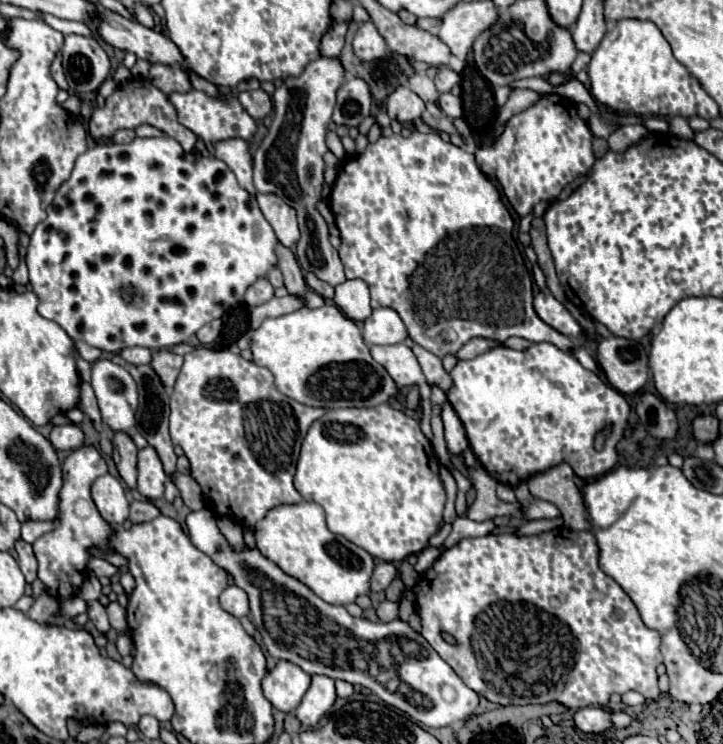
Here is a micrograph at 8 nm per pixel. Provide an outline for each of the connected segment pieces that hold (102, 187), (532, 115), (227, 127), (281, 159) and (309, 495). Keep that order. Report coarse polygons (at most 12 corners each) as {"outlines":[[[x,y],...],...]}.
{"outlines":[[[171,137],[77,157],[25,265],[101,351],[241,303],[277,237]],[[543,95],[477,149],[523,217],[593,167],[575,103]],[[169,93],[179,123],[205,143],[251,139],[255,121],[233,95]],[[339,57],[285,79],[253,155],[259,193],[297,211],[297,259],[345,281],[317,209]],[[389,405],[309,427],[293,485],[397,563],[443,523],[439,459]]]}

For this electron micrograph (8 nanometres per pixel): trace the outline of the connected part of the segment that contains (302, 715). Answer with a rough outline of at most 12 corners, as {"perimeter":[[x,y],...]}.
{"perimeter":[[311,675],[295,715],[307,727],[335,703],[335,681]]}

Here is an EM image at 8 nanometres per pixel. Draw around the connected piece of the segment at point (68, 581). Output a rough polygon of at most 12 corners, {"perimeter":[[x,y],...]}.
{"perimeter":[[95,447],[63,461],[55,529],[33,543],[37,577],[59,603],[79,593],[91,549],[113,527],[91,499],[107,473]]}

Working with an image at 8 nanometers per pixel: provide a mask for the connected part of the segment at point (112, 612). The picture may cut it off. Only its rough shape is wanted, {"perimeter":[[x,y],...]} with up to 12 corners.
{"perimeter":[[109,603],[107,615],[111,627],[121,635],[127,631],[125,609]]}

